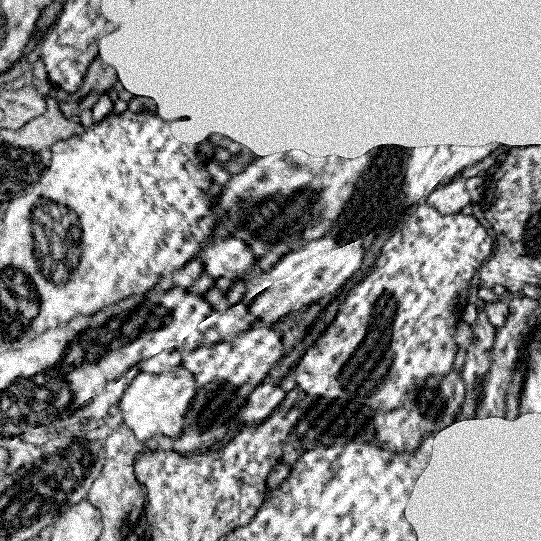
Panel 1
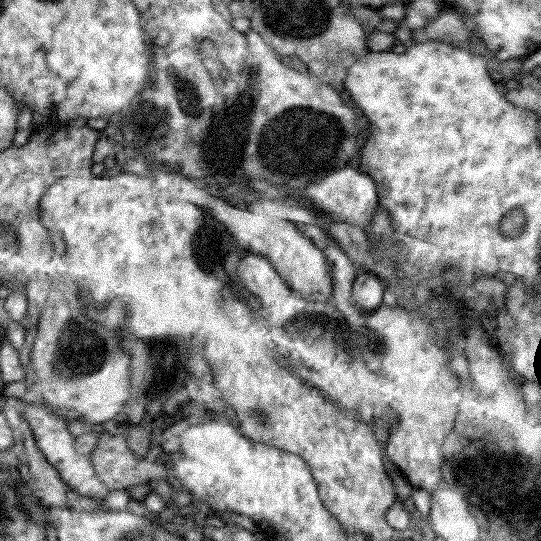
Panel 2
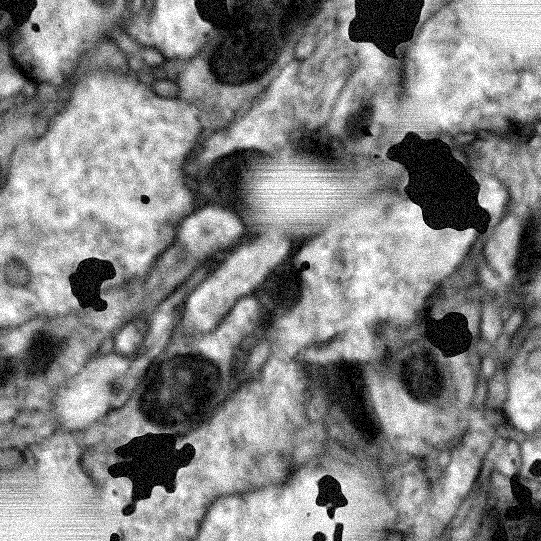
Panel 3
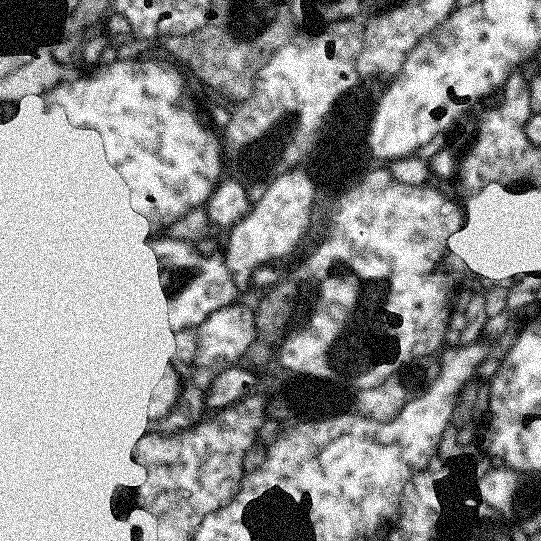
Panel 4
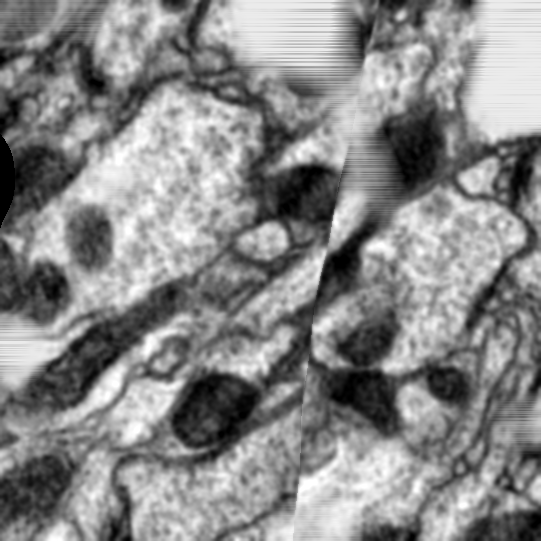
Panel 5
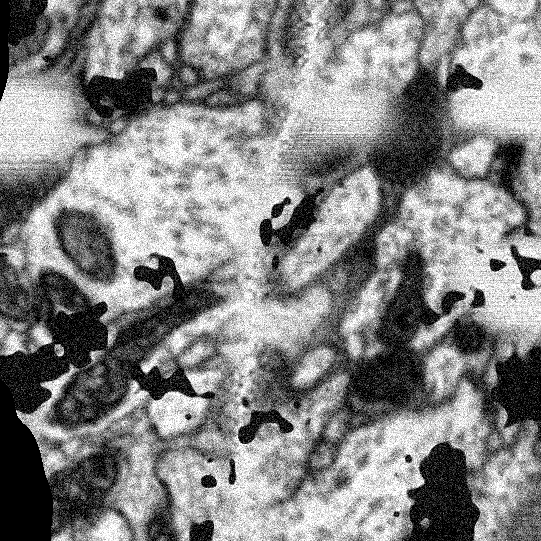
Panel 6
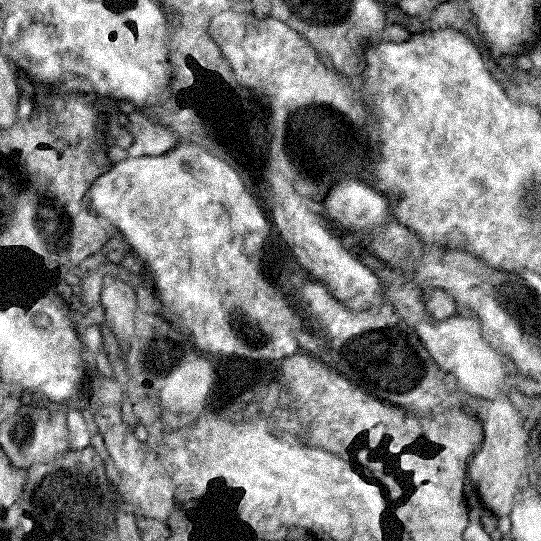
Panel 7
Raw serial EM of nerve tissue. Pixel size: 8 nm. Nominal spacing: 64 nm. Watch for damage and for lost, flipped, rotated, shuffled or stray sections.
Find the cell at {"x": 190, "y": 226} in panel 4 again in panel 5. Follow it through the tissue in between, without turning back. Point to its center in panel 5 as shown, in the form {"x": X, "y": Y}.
{"x": 230, "y": 272}

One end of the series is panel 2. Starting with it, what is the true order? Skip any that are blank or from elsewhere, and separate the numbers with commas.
2, 3, 7, 5, 6, 1, 4

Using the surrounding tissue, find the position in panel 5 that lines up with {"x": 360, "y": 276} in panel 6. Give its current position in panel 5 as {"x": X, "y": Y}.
{"x": 333, "y": 286}

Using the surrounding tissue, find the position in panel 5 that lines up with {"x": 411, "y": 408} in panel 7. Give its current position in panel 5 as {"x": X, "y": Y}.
{"x": 185, "y": 461}

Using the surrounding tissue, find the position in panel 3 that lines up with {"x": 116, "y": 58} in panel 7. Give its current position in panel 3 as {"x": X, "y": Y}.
{"x": 452, "y": 96}

